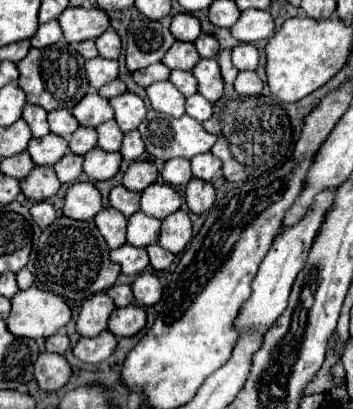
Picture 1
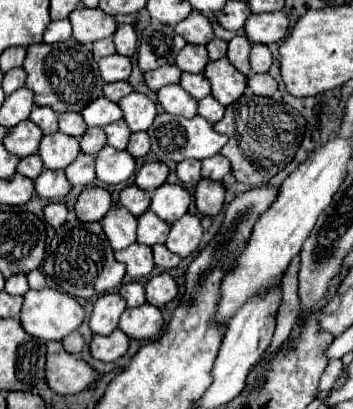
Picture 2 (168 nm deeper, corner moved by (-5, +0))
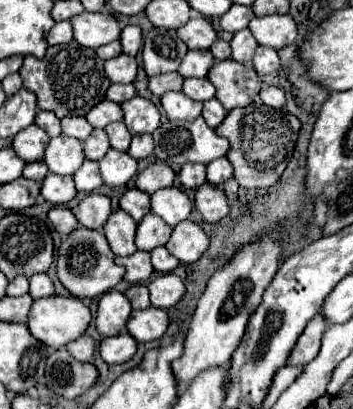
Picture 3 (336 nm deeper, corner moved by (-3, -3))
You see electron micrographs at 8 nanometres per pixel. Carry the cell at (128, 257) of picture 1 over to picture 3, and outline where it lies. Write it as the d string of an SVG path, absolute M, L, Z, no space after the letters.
M136 251L128 257L116 257L116 263L126 269L124 281L128 283L144 283L152 275L152 263L148 251Z

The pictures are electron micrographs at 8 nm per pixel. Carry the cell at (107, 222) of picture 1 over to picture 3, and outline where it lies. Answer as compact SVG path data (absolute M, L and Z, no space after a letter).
M122 209L114 211L108 221L102 227L110 249L114 251L114 255L132 255L136 253L136 245L134 245L134 235L136 235L136 221L124 213Z

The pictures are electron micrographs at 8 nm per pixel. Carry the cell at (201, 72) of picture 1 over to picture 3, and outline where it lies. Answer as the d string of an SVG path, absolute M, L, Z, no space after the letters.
M234 59L216 61L208 71L208 79L216 87L216 99L224 105L226 111L250 105L262 89L254 67Z

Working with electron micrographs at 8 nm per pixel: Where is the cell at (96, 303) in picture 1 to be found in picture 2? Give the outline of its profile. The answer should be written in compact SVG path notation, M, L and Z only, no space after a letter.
M106 292L94 302L90 328L94 334L108 336L118 328L118 320L126 310L126 300L118 292Z

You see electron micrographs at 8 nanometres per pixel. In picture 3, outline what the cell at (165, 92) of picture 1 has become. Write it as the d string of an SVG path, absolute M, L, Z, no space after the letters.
M168 91L162 95L162 107L168 119L194 121L202 113L202 103L186 97L182 91Z

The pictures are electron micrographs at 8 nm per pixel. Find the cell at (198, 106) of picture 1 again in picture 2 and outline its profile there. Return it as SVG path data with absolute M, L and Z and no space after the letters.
M206 96L198 102L198 114L204 116L210 124L216 124L218 120L222 120L224 116L224 106L214 98L214 96Z

